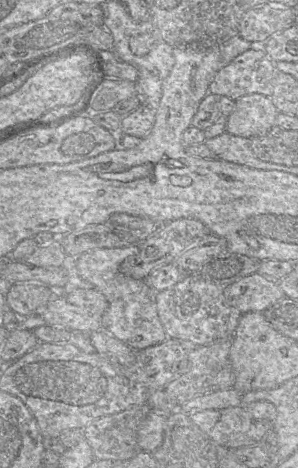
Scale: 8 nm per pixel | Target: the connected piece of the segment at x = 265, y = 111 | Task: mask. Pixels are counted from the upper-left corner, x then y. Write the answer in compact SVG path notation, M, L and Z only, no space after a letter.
M258 93L244 95L235 101L225 131L246 138L262 135L276 125L278 113L270 97Z

